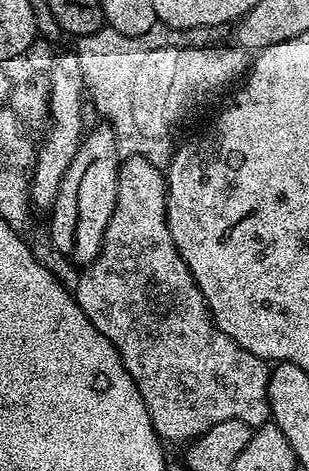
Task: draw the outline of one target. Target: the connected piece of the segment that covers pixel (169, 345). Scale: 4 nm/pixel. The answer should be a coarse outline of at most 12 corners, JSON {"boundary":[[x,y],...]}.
{"boundary":[[126,156],[83,315],[162,442],[270,420],[270,366],[213,322],[165,174]]}

